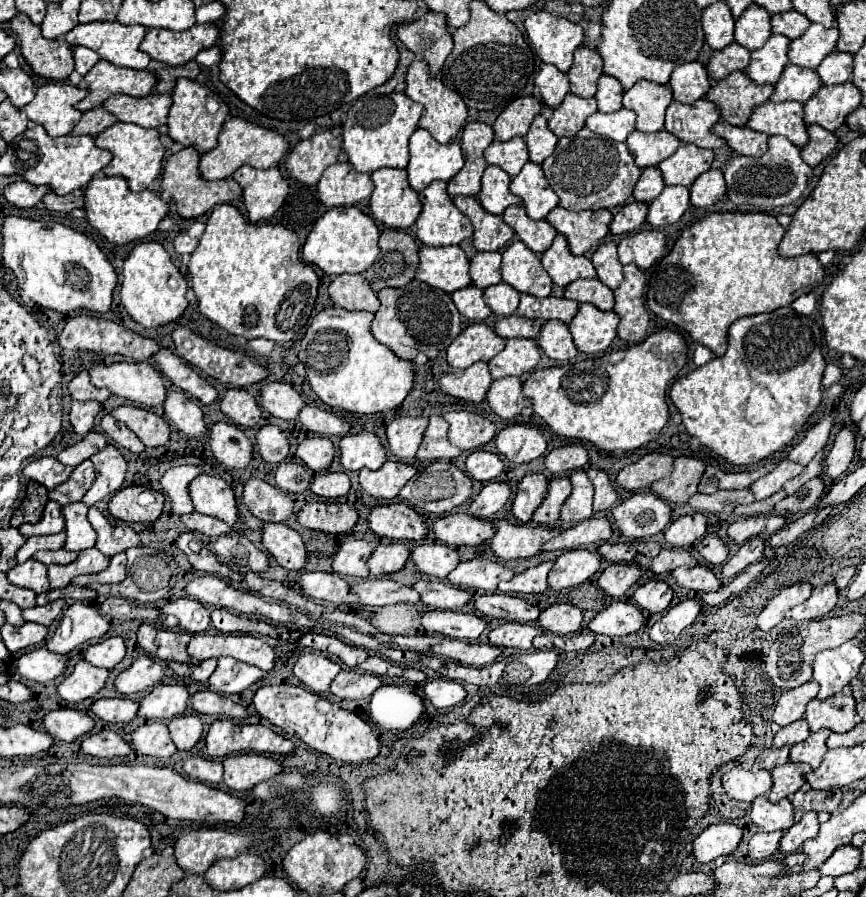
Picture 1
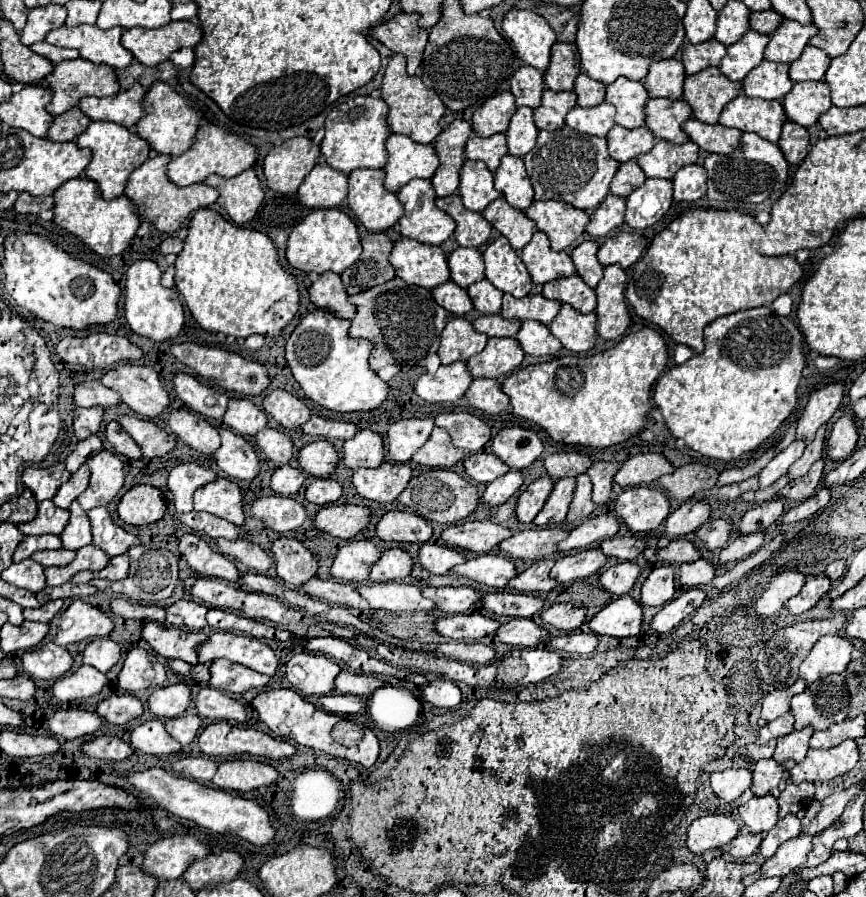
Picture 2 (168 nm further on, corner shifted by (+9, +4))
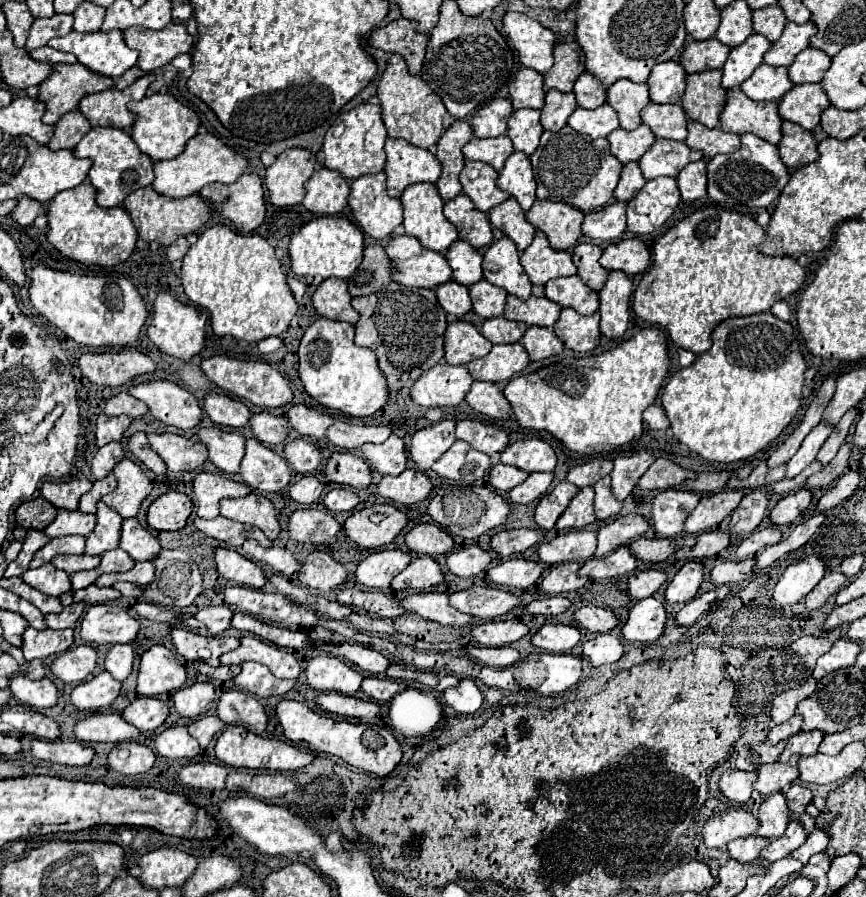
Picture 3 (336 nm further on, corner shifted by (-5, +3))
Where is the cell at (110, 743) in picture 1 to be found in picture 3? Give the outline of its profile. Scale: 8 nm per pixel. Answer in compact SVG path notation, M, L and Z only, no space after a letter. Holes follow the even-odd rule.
M119 742L109 752L109 768L119 774L141 774L147 772L155 762L155 754L151 748L139 742Z

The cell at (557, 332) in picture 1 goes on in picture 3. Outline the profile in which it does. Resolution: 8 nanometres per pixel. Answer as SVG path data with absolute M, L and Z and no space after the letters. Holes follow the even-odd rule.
M529 326L525 336L521 338L527 354L531 360L543 360L555 354L561 354L565 350L559 336L555 336L553 328L541 328L541 326Z

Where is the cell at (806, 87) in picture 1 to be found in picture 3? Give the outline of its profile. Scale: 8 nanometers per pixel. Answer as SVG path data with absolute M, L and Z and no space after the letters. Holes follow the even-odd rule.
M761 64L751 78L741 84L741 90L751 100L781 100L791 90L793 82L789 80L787 68L775 68L769 64Z

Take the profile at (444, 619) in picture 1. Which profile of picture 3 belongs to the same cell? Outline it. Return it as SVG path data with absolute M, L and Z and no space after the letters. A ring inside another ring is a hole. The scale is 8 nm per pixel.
M491 620L471 628L471 638L481 646L507 646L523 638L529 628L521 620Z

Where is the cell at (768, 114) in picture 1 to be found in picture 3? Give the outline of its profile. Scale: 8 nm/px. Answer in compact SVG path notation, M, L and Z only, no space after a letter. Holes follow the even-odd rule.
M741 88L729 90L729 100L721 112L721 130L733 134L751 132L771 144L783 138L781 116L777 102L755 102Z

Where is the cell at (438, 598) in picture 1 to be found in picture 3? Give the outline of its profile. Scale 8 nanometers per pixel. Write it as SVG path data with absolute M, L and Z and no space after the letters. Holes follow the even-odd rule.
M473 586L461 592L449 594L449 602L453 608L473 618L493 620L497 616L511 612L515 606L519 606L519 596L493 586L487 586L487 588Z

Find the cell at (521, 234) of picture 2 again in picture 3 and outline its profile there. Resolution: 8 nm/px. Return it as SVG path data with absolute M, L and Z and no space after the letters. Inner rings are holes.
M509 198L503 204L491 208L487 212L487 216L495 228L505 232L515 242L519 252L523 252L531 244L531 240L535 236L535 226L531 226L527 222L525 212L521 210L521 206L517 204L515 198Z

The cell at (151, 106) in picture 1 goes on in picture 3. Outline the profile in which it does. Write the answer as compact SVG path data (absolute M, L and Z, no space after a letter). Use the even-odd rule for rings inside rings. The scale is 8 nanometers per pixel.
M145 74L125 90L105 90L101 94L89 94L81 100L79 110L87 116L93 126L115 126L121 130L131 130L137 120L137 114L127 108L131 100L145 98L149 84L155 80L155 74Z

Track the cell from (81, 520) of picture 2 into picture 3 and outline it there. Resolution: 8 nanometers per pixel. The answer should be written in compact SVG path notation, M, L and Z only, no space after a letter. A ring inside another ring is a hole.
M103 502L97 504L97 524L93 532L85 538L85 552L87 554L101 554L105 550L113 550L119 544L119 526L121 516L107 508Z

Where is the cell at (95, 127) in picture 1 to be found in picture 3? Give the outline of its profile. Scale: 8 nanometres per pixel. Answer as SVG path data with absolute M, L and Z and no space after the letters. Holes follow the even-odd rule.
M73 110L61 116L61 120L55 124L55 134L47 146L51 146L51 150L63 150L63 148L73 150L89 130L91 130L89 120L79 110Z

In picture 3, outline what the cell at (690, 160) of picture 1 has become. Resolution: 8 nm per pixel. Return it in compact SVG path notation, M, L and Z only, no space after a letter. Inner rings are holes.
M659 138L639 160L639 166L643 170L643 176L647 180L659 178L659 176L677 176L681 168L685 168L689 162L703 160L703 152L691 150L685 142L665 140Z

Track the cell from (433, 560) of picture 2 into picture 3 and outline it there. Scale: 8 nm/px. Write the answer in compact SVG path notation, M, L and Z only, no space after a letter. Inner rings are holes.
M469 546L457 552L447 554L447 568L451 574L461 578L471 578L483 570L487 570L491 562L491 554L481 550L479 546Z

